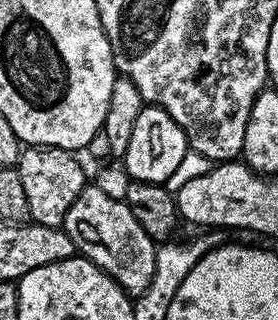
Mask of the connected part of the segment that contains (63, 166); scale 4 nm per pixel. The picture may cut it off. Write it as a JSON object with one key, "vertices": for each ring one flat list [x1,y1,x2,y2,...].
{"vertices":[[33,146,21,153,18,169,26,191,28,217,35,225,63,227,70,204,78,200,86,185,84,170,76,158,79,157,73,151,59,150,56,146]]}

